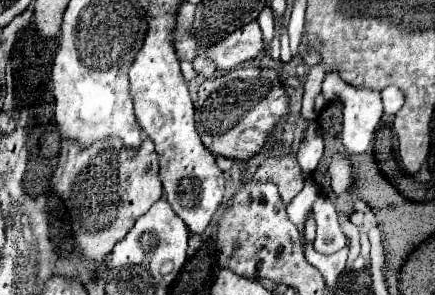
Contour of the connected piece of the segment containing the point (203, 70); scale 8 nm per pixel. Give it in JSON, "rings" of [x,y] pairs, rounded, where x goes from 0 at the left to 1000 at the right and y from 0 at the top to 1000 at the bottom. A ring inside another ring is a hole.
{"rings":[[[451,193],[446,200],[446,241],[455,247],[455,261],[469,261],[469,268],[478,268],[478,261],[487,261],[492,254],[492,241],[497,241],[497,227],[492,227],[492,214],[487,207],[478,207],[478,200],[469,200],[469,193]]]}

